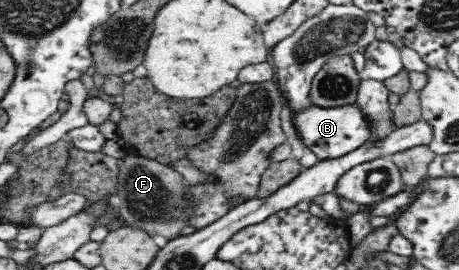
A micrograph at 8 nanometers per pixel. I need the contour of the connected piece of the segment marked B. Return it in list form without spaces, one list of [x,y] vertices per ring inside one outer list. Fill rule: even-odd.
[[[356,102],[338,107],[310,104],[298,108],[291,114],[291,124],[300,141],[310,148],[319,160],[337,158],[350,153],[364,145],[374,135],[372,120],[362,112],[362,108]]]

